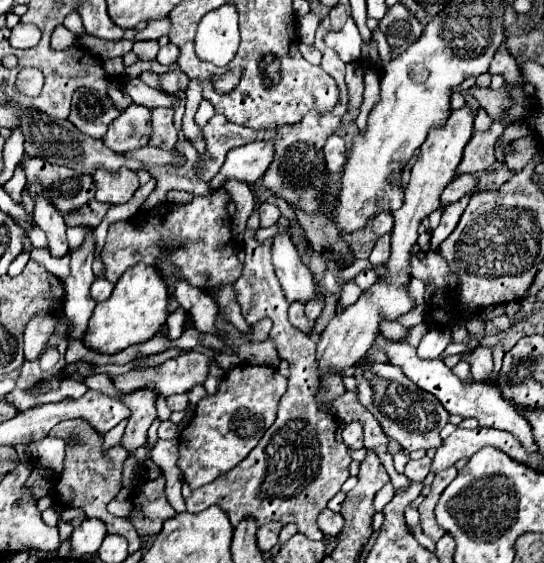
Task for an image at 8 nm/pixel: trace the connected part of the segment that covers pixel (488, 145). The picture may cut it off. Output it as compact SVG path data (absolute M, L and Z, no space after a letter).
M494 122L488 132L474 132L464 148L462 162L456 168L456 176L488 170L494 164L494 144L502 136L502 132L502 122Z

